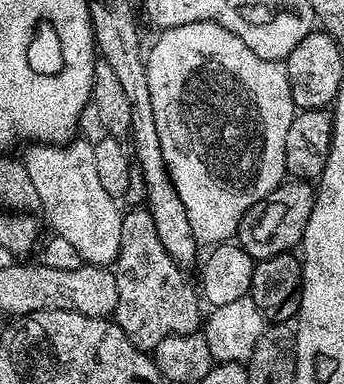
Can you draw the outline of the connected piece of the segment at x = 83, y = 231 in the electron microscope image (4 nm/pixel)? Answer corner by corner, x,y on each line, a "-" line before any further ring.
82,136
66,144
31,144
21,161
40,196
42,217
54,233
65,236
88,266
110,267
121,248
120,203
105,192
93,164
93,145

